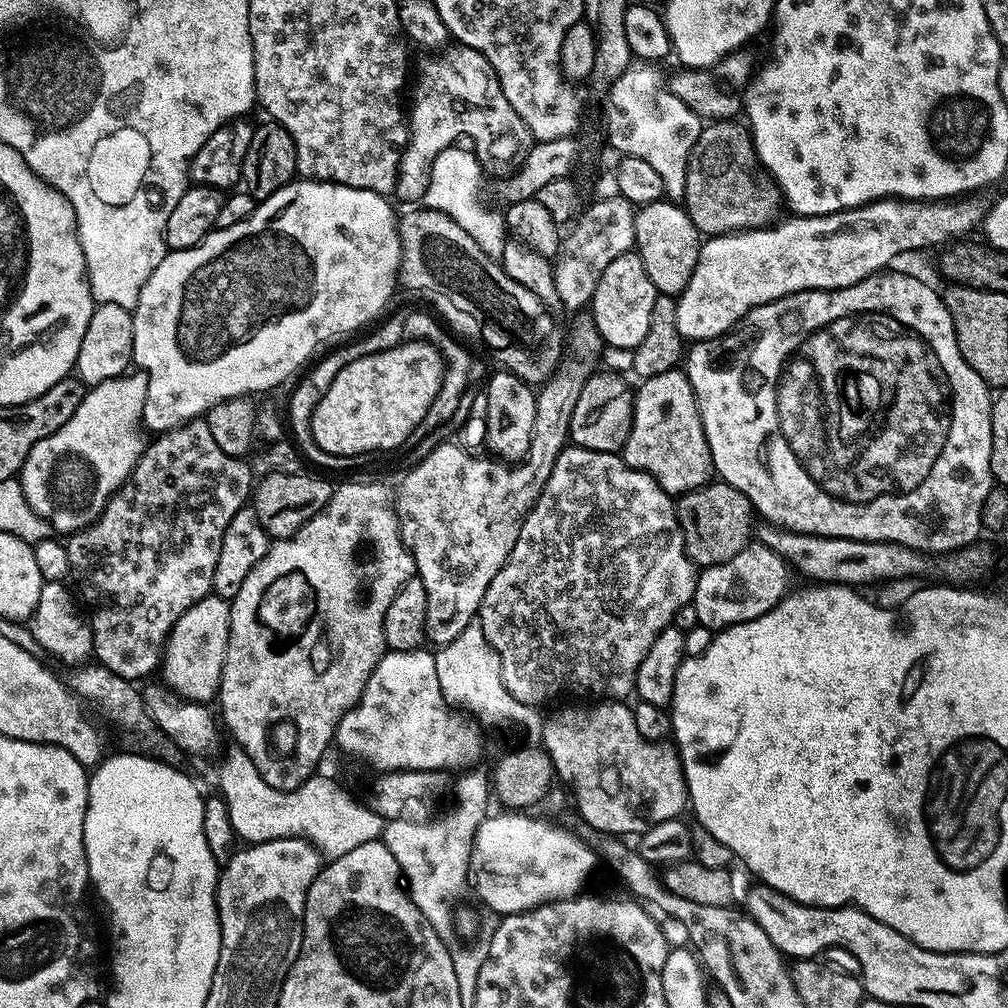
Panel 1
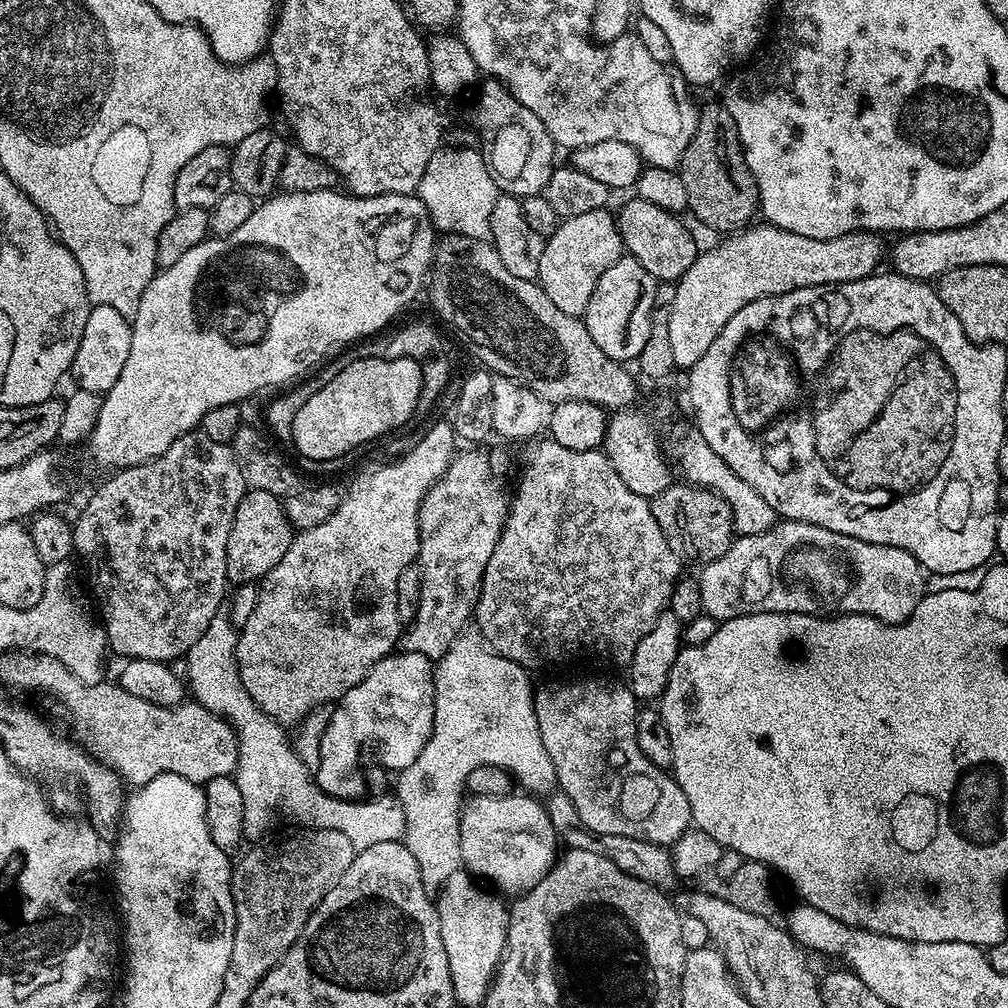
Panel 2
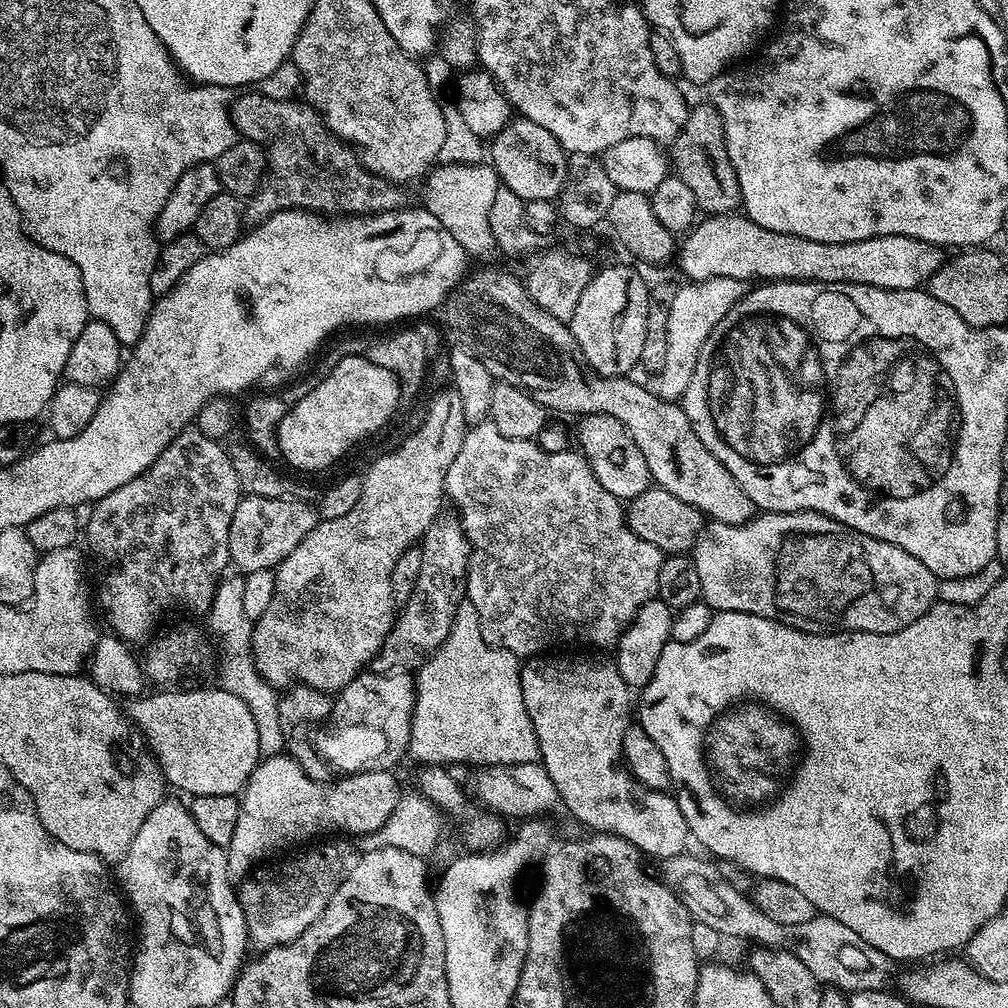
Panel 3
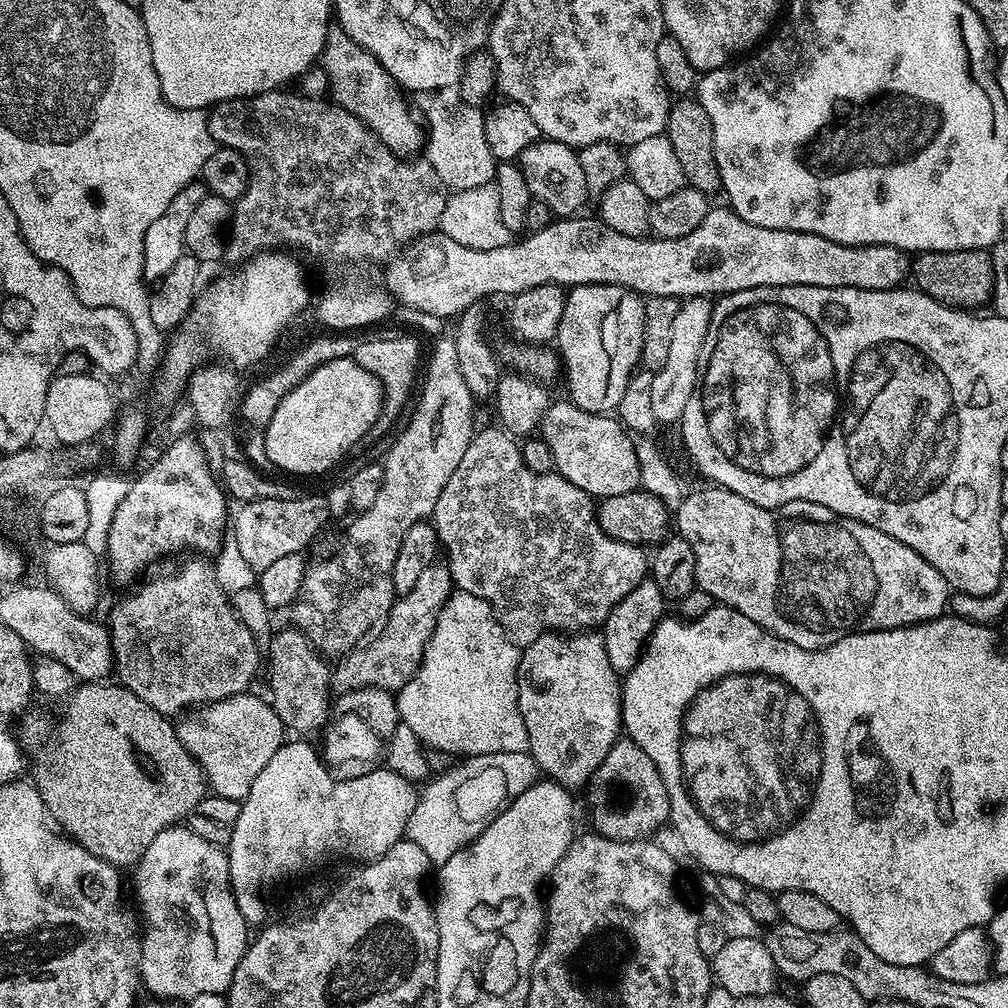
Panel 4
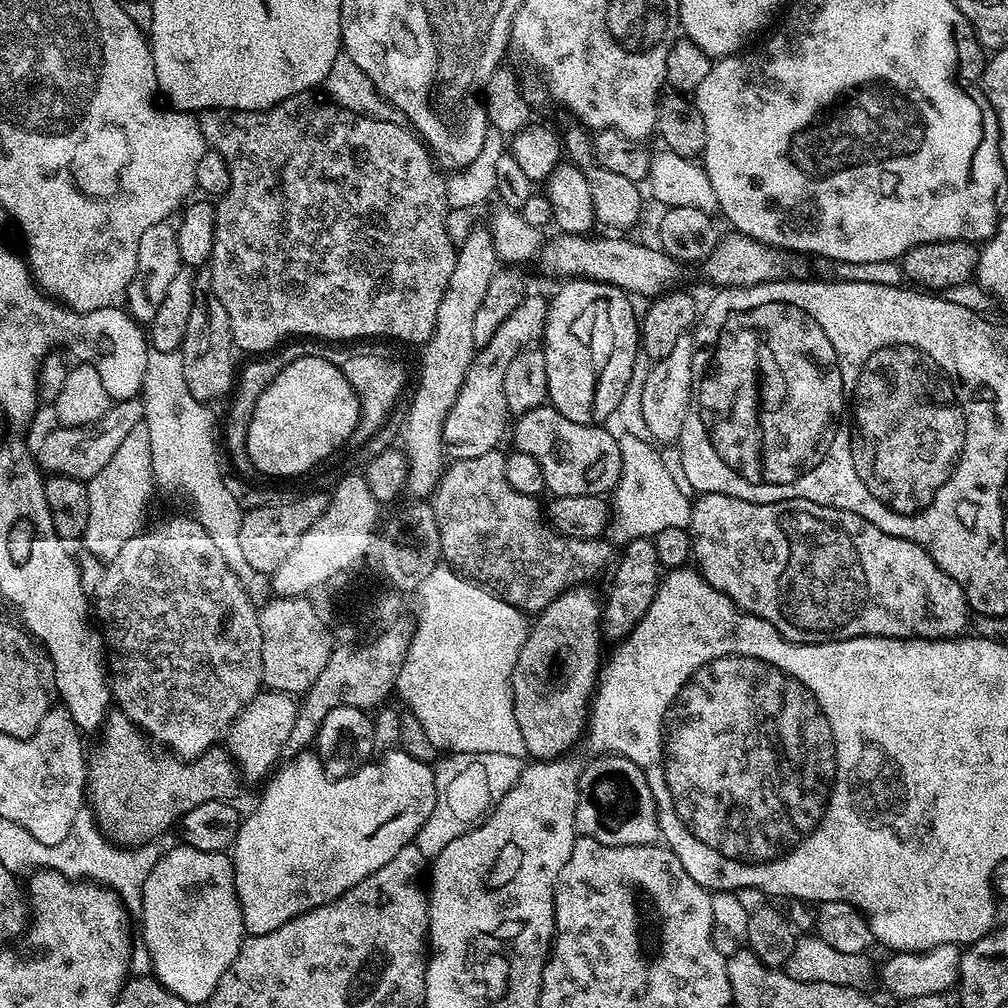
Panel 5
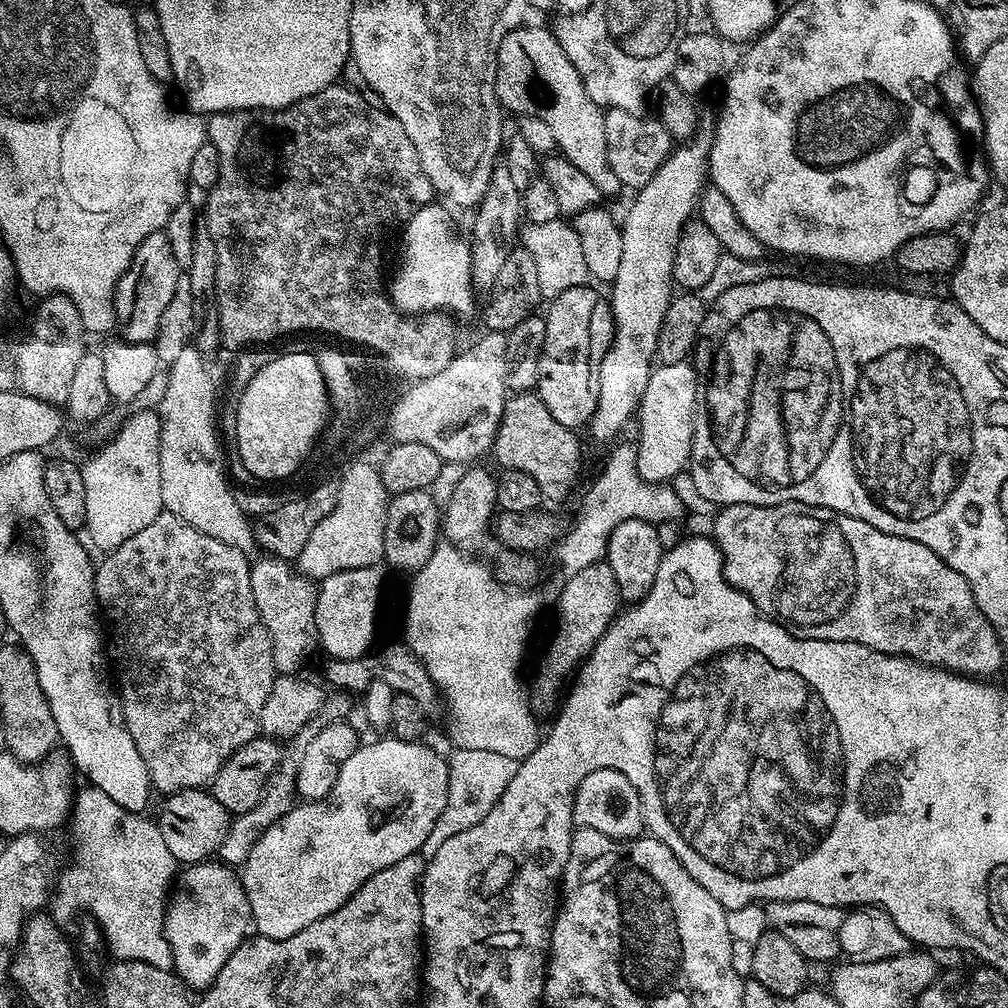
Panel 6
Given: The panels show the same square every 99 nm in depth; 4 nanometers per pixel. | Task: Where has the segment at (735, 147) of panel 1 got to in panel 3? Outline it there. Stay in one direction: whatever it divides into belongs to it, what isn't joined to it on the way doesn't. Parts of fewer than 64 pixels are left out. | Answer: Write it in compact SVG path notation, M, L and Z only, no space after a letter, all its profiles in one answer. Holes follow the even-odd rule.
M711 102L693 103L689 107L684 129L671 141L670 164L675 175L680 176L682 182L686 182L686 186L690 186L696 207L701 213L708 216L726 216L735 213L741 207L738 174L726 150L722 118Z

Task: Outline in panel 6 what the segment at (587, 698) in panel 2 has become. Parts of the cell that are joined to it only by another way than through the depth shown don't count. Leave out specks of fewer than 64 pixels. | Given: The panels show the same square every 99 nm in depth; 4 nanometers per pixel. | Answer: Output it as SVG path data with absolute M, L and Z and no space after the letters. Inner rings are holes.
M606 562L586 566L571 573L565 580L568 581L561 586L560 597L556 600L556 625L552 628L552 637L540 656L540 665L532 676L532 684L530 680L530 703L536 714L551 713L557 707L556 691L560 687L563 689L569 677L587 660L622 608L618 578L614 578L614 570L610 570Z

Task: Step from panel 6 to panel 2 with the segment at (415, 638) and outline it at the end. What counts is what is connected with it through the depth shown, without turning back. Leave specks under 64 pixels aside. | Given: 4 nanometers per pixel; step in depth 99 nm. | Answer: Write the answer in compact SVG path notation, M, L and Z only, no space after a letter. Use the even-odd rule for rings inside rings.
M465 630L457 636L456 641L450 646L450 650L446 650L446 654L434 668L434 718L432 719L432 733L426 742L426 746L422 750L422 754L418 754L418 758L414 758L414 762L410 762L410 766L399 769L396 780L396 789L394 795L400 801L402 810L404 811L404 835L402 843L408 847L410 854L414 854L414 862L418 862L418 870L422 874L422 882L424 887L429 890L439 889L450 878L450 874L461 871L460 863L460 809L462 807L462 799L460 795L465 795L465 784L467 776L472 770L478 770L478 766L498 766L511 772L520 783L525 784L527 791L532 794L540 794L536 792L544 792L543 794L552 794L557 791L556 771L554 770L554 762L550 762L550 754L546 754L546 746L542 746L542 734L538 730L538 718L536 717L536 701L534 699L534 687L528 681L529 673L520 664L514 663L512 660L500 656L497 652L492 651L487 644L484 643L483 636L476 630Z

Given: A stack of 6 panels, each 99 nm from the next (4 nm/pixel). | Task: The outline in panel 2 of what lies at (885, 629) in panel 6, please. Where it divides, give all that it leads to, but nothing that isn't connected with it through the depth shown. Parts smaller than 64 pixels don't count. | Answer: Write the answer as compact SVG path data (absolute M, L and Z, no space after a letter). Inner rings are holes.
M781 519L775 527L766 534L757 536L740 536L733 539L732 545L717 560L712 560L699 569L698 579L702 590L703 615L713 616L716 622L733 620L739 616L749 616L750 614L762 614L763 612L797 612L798 614L810 614L811 616L835 616L837 614L862 614L863 616L873 616L883 622L883 624L900 624L907 620L908 615L918 606L918 602L926 594L926 573L920 567L915 558L906 554L906 550L898 550L894 546L882 546L881 544L871 544L862 542L858 538L850 538L846 534L838 534L834 530L826 530L822 526L807 524L801 520Z

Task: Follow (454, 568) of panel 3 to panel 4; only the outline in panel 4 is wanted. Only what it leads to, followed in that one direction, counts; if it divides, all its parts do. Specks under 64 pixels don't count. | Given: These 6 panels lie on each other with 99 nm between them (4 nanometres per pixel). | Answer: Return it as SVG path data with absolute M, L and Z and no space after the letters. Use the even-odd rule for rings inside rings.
M430 562L426 570L422 570L414 590L393 603L390 614L375 635L335 661L330 672L331 691L339 694L363 688L381 688L391 693L399 690L418 670L430 642L430 634L434 634L438 614L453 591L452 575L448 572L447 563Z

